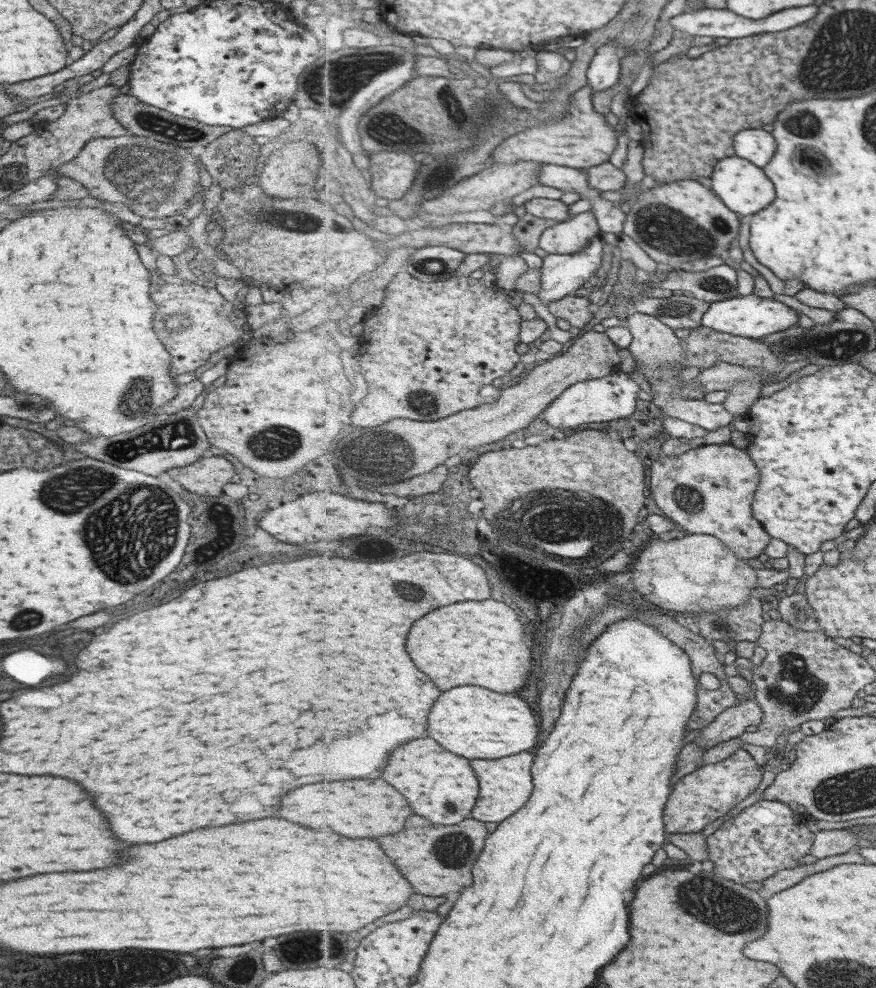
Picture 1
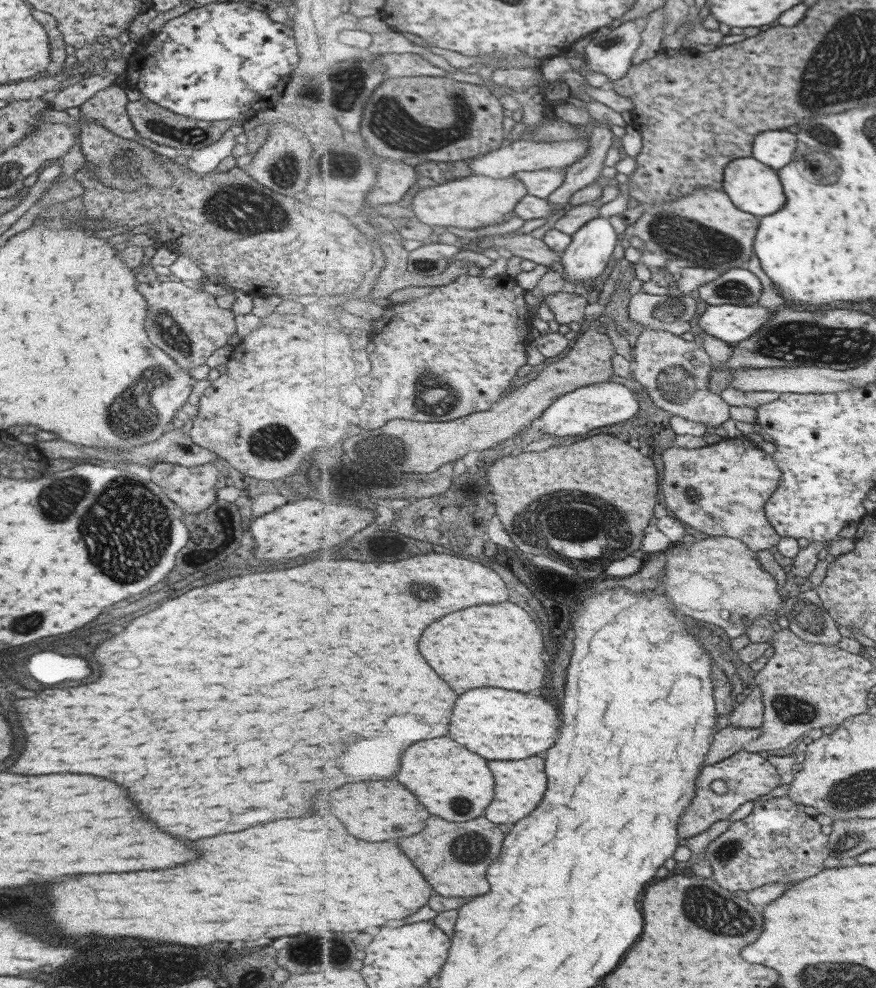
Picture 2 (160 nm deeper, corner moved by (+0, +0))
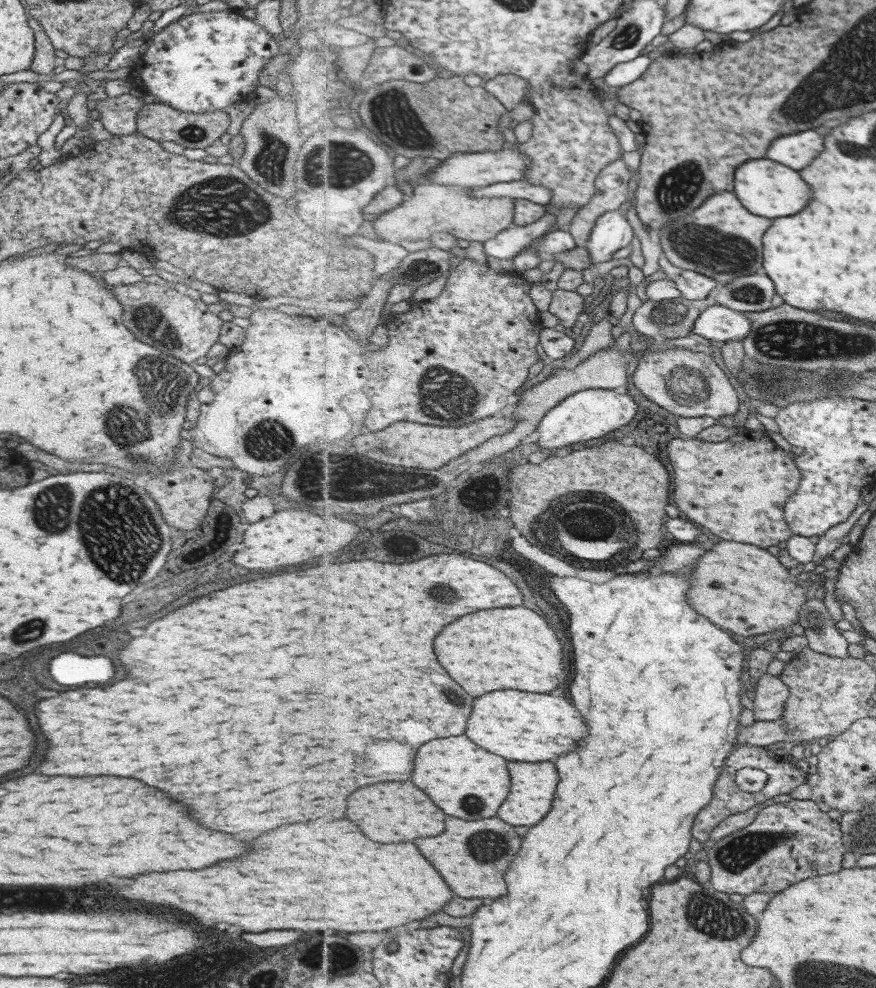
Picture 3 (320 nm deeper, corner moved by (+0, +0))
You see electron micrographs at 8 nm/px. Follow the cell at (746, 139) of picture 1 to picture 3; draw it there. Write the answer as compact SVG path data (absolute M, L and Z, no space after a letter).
M805 130L774 140L766 157L801 171L825 150L825 137L815 130Z

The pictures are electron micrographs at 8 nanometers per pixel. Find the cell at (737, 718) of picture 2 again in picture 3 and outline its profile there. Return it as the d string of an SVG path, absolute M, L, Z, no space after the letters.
M767 673L758 679L755 695L752 701L755 720L779 721L783 717L785 703L791 697L791 688L781 680L781 677Z

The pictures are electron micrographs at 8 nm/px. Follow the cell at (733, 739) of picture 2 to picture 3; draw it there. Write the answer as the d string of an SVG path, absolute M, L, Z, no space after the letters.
M757 721L752 726L740 727L740 736L736 740L736 749L744 744L752 744L760 747L778 748L783 745L788 730L779 721Z

